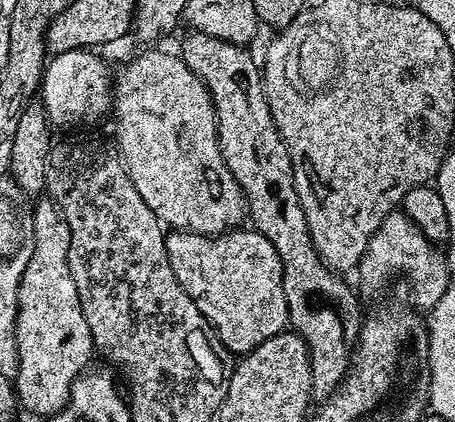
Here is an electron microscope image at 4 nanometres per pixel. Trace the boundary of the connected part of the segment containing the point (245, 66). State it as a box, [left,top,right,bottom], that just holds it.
[178,32,362,400]

